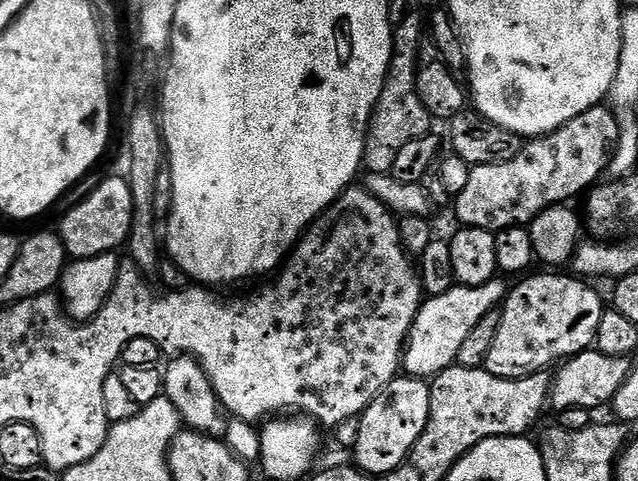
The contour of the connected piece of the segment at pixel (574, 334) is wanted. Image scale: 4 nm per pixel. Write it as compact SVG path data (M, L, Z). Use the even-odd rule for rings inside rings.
M531 276L513 296L511 293L503 301L501 331L486 355L486 367L495 376L521 380L523 376L551 369L551 364L559 365L565 358L577 356L579 352L587 352L595 345L592 343L604 324L604 300L590 285L572 276Z

